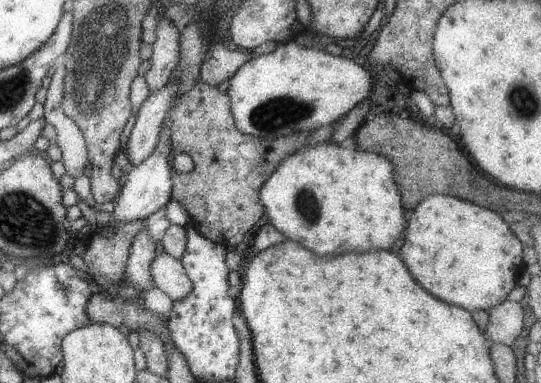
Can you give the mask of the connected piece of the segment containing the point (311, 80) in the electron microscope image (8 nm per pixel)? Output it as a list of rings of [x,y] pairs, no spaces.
[[[293,37],[283,43],[277,43],[275,50],[261,56],[252,55],[250,60],[240,67],[227,81],[226,94],[229,98],[230,112],[235,127],[242,134],[257,139],[277,139],[289,134],[314,131],[318,127],[327,127],[337,119],[344,117],[358,103],[369,98],[373,80],[367,70],[344,58],[340,54],[331,55],[320,46],[303,47],[297,45]]]

